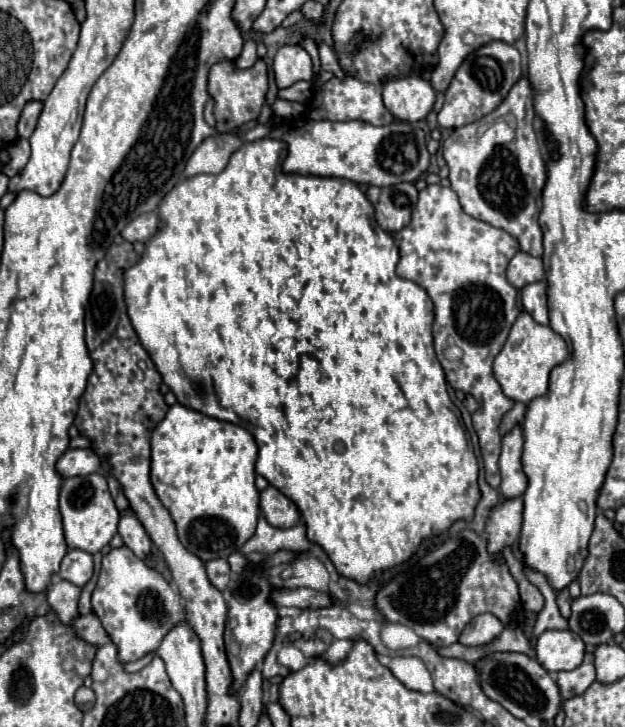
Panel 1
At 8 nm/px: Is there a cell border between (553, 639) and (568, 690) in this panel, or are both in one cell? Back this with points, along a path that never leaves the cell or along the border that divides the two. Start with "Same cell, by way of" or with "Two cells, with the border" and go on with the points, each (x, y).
Two cells, with the border (555, 675), (558, 672), (572, 671), (573, 669), (579, 667), (579, 665), (581, 665), (581, 663), (583, 662), (587, 649)

